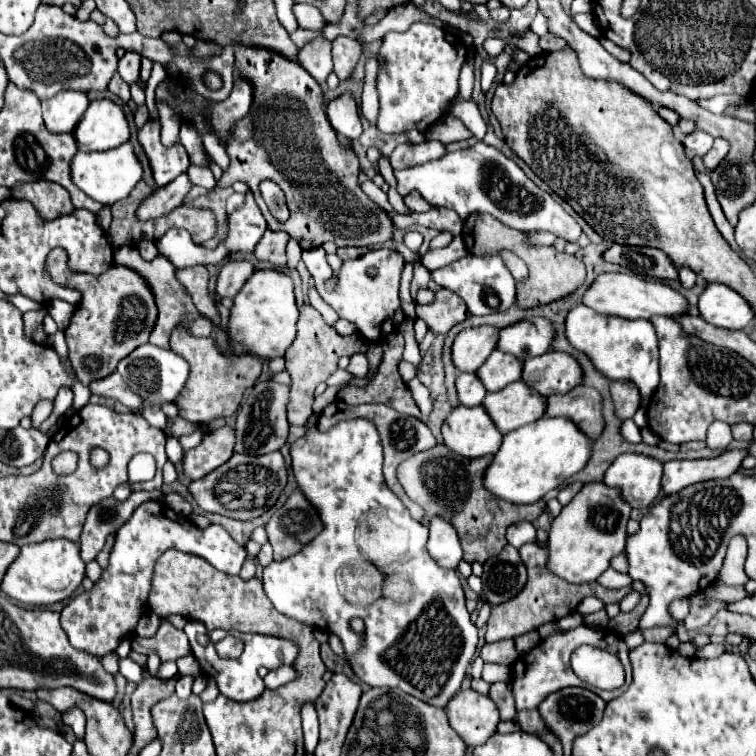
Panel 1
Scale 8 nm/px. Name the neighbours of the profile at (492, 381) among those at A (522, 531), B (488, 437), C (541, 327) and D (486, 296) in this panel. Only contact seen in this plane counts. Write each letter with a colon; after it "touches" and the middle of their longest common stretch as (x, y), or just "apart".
A: apart
B: apart
C: touches (510, 353)
D: apart

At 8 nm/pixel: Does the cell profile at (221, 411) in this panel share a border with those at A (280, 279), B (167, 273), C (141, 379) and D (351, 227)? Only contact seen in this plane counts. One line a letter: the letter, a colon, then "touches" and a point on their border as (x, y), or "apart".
A: touches (244, 354)
B: touches (188, 331)
C: touches (188, 374)
D: apart

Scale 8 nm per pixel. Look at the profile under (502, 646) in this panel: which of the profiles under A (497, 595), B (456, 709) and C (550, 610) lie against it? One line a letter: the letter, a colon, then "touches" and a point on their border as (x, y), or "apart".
A: apart
B: apart
C: touches (500, 639)

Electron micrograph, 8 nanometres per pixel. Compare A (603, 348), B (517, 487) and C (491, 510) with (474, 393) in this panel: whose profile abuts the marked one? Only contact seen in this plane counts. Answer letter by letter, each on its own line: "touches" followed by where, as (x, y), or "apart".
A: apart
B: apart
C: apart

